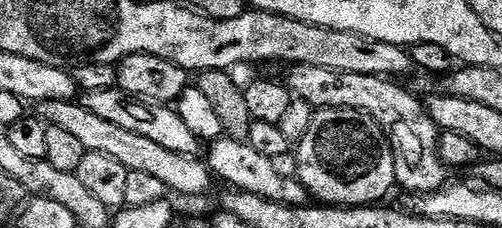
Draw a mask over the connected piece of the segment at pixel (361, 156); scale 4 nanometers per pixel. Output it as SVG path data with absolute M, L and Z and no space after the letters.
M324 107L315 110L308 131L296 143L296 153L297 149L296 177L319 204L332 207L368 207L381 204L385 200L382 198L390 190L395 190L398 160L394 145L390 142L385 127L376 122L367 111L351 107Z

